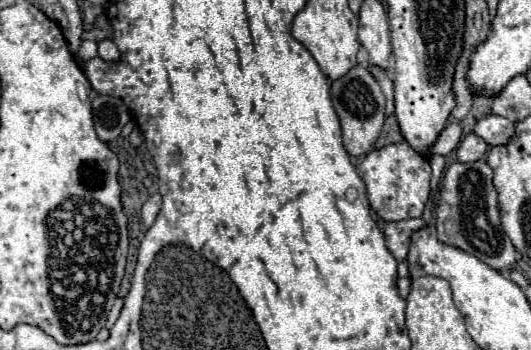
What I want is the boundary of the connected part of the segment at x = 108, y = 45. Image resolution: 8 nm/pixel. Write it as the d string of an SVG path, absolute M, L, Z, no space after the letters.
M101 40L101 42L99 42L99 56L101 56L103 60L115 62L115 60L119 58L119 50L117 50L117 46L115 46L111 40Z

